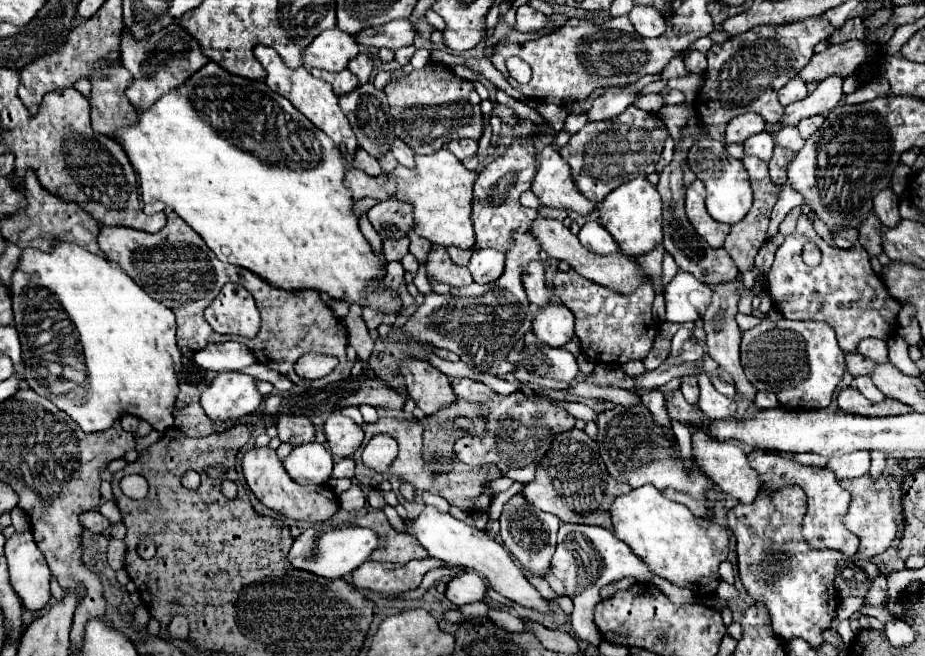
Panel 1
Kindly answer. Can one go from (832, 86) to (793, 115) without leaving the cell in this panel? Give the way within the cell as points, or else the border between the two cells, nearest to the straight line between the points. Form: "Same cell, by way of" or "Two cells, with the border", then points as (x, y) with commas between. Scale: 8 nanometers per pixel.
Same cell, by way of (813, 103)

